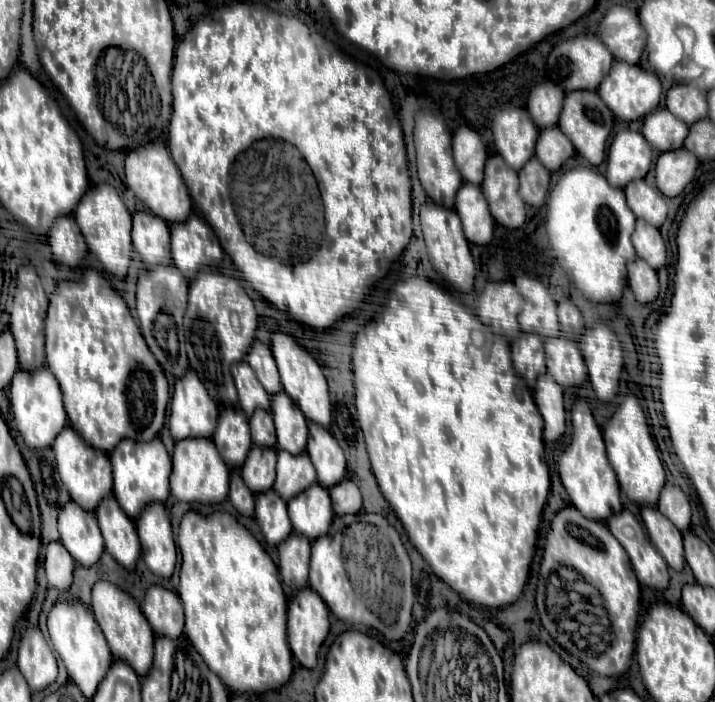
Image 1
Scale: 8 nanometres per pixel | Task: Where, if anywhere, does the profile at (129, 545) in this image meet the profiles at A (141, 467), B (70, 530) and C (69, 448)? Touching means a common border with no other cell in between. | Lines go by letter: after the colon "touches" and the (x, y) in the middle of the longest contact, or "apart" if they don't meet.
A: touches (121, 507)
B: touches (100, 530)
C: touches (102, 499)

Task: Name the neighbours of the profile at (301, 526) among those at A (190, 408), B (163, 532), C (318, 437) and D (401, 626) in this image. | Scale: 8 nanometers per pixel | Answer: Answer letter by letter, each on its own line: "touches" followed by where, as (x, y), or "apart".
A: apart
B: apart
C: touches (321, 484)
D: touches (325, 532)

